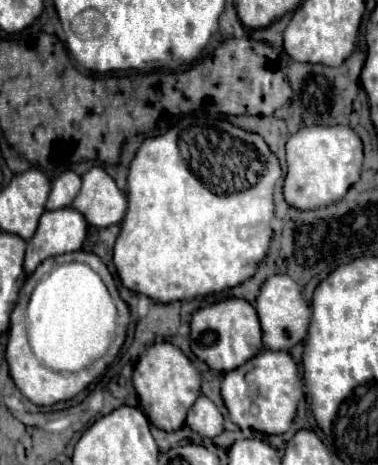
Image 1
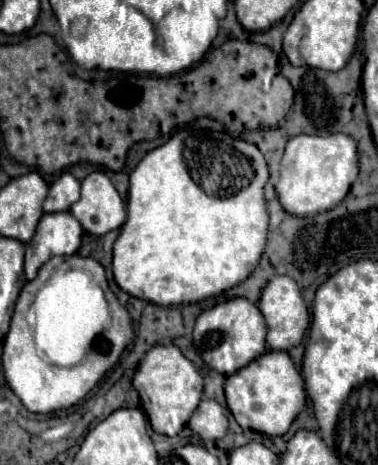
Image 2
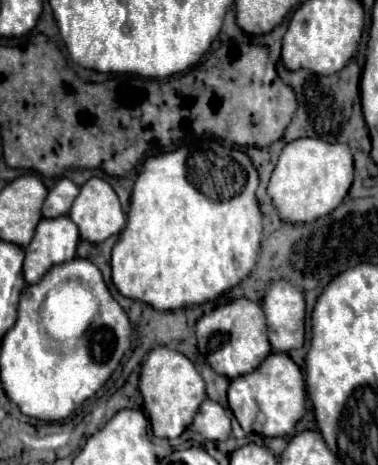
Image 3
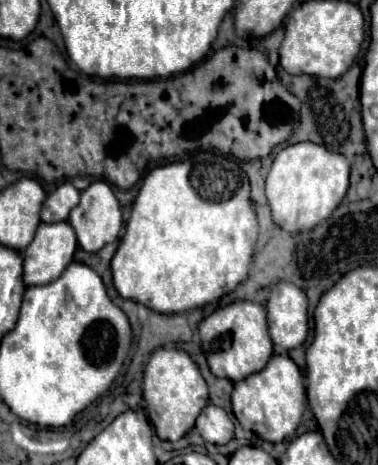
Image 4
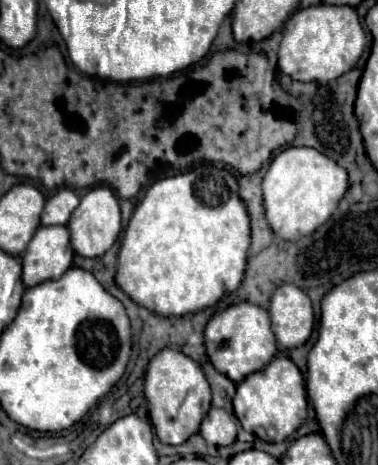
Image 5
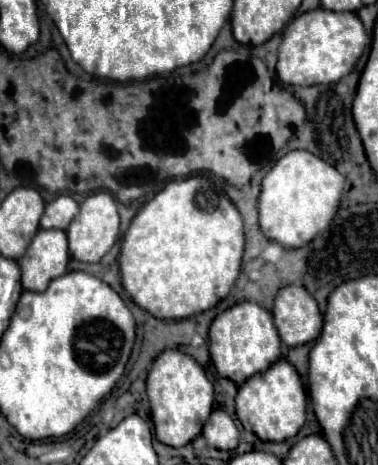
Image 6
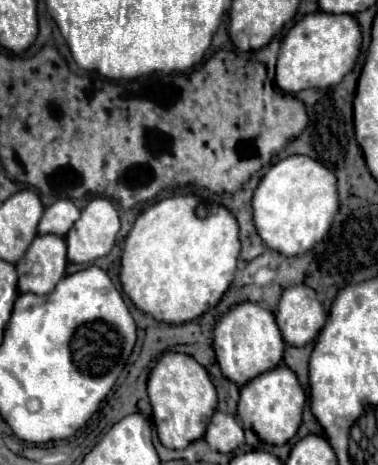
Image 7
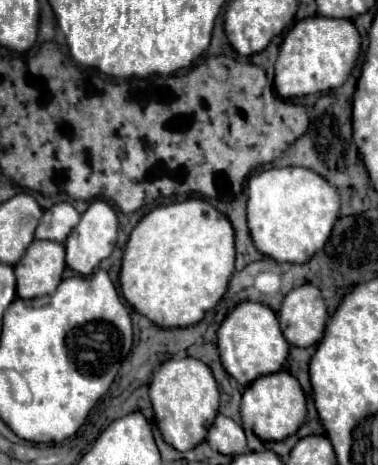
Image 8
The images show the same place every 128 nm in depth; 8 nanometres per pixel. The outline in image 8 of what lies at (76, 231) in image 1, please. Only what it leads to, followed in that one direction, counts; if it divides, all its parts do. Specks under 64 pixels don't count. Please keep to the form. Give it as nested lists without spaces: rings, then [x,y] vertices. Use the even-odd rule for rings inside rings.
[[[34,240],[14,266],[16,292],[20,298],[38,298],[56,292],[62,280],[64,246],[54,240]]]

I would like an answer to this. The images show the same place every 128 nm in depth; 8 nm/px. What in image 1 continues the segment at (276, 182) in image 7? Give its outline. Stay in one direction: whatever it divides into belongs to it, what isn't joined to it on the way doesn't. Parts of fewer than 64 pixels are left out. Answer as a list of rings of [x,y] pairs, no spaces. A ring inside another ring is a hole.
[[[344,124],[302,128],[286,142],[288,174],[284,180],[284,198],[290,206],[300,210],[314,210],[340,200],[348,188],[360,180],[362,168],[362,140]]]

